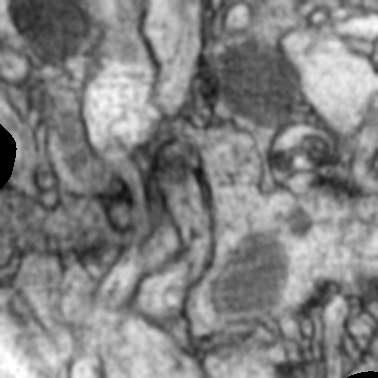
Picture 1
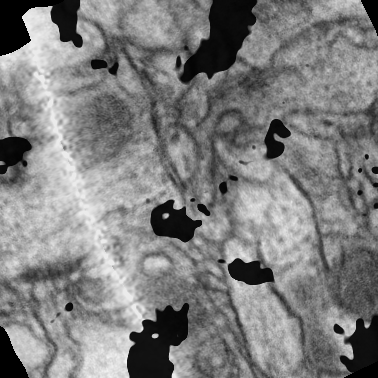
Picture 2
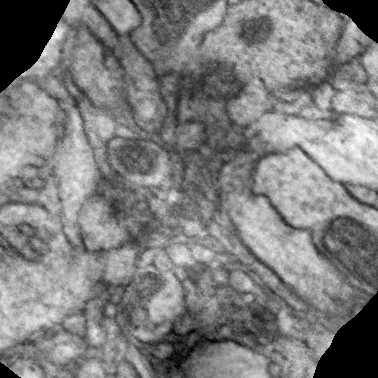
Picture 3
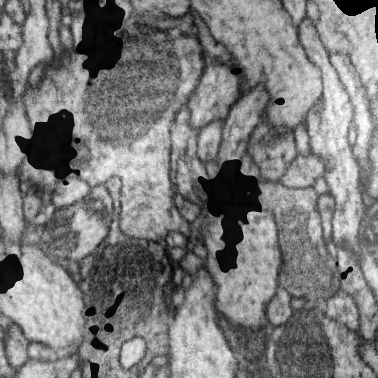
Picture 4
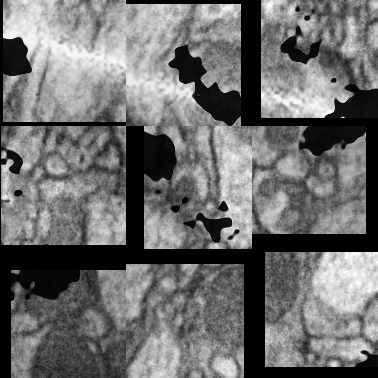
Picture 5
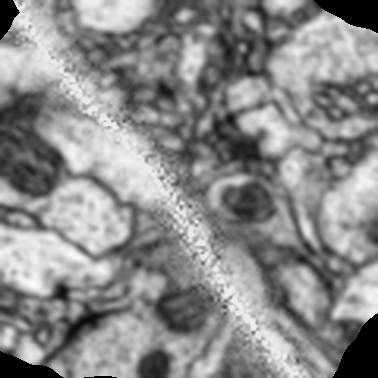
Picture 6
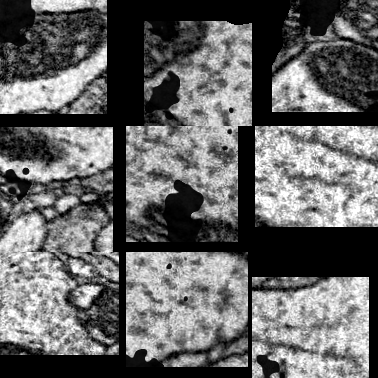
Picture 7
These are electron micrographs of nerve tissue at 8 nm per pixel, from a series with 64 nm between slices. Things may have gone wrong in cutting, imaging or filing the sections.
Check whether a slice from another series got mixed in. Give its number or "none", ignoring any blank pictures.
7

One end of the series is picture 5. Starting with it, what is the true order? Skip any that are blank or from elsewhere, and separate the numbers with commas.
5, 4, 1, 2, 3, 6

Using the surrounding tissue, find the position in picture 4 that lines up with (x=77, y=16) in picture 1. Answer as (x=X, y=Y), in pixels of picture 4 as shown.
(x=282, y=365)

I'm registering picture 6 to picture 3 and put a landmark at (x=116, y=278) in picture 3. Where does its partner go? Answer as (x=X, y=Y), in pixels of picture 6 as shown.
(x=241, y=80)

